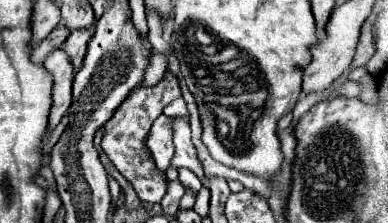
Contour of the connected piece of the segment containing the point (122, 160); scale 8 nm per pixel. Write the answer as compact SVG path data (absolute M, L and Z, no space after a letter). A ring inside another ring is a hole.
M166 74L154 88L138 86L128 96L128 100L124 100L124 104L114 112L112 120L108 120L108 124L104 124L102 148L108 154L108 158L112 160L112 164L120 170L120 174L134 186L134 190L140 198L146 198L146 194L166 194L166 176L156 170L152 156L146 154L144 138L146 138L152 122L160 116L162 108L178 96L180 96L178 78L174 74Z

